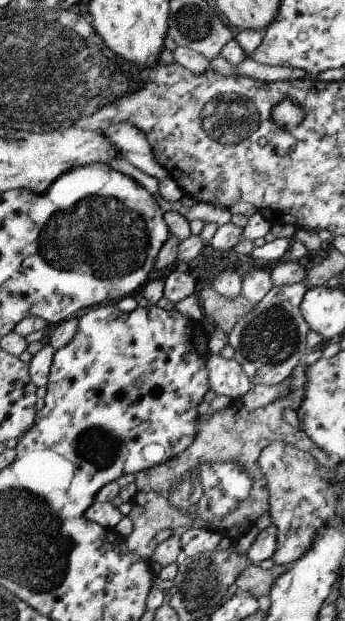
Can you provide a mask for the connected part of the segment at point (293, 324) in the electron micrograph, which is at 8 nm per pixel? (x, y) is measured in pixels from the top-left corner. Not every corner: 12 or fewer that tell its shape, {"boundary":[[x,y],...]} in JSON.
{"boundary":[[302,282],[270,291],[228,331],[252,386],[304,357]]}

